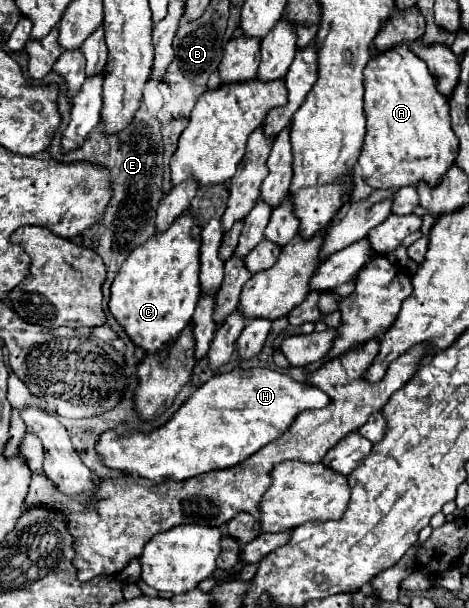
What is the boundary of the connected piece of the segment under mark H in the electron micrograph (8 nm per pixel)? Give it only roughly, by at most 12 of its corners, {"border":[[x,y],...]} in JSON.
{"border":[[272,369],[214,375],[152,433],[96,441],[152,483],[242,463],[328,395]]}

